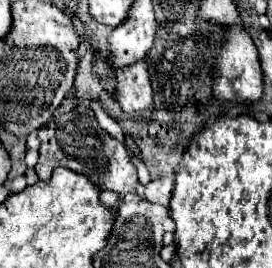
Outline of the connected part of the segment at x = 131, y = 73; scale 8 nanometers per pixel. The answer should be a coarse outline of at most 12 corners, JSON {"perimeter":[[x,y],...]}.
{"perimeter":[[146,61],[116,69],[116,101],[126,113],[154,111]]}

